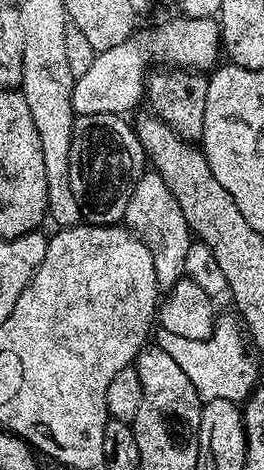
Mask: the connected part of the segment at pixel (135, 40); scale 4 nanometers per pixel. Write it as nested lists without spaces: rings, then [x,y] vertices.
[[[178,16],[157,27],[138,30],[121,45],[113,45],[96,54],[88,72],[76,76],[71,94],[71,104],[78,115],[91,116],[95,112],[110,115],[125,115],[146,92],[151,60],[161,67],[207,71],[216,66],[221,55],[219,25],[211,18],[189,18]]]

